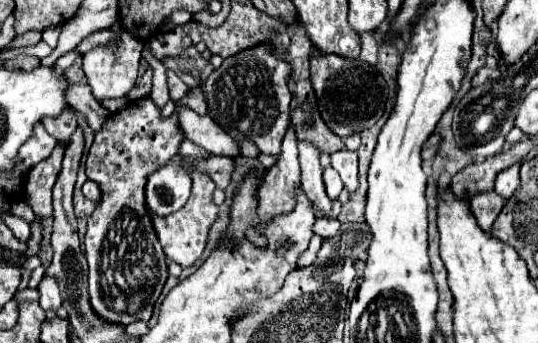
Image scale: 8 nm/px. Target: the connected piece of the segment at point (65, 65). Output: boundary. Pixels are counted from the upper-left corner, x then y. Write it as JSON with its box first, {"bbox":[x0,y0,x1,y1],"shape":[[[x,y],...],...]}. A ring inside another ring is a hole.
{"bbox":[56,50,82,70],"shape":[[[70,50],[70,52],[66,52],[64,56],[60,56],[60,58],[56,60],[56,66],[58,66],[58,70],[68,70],[78,58],[82,58],[82,54],[76,52],[76,50]]]}

